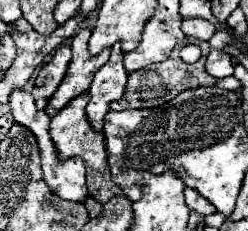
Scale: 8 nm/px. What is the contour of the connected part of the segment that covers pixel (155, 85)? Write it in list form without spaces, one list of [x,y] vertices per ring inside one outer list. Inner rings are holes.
[[[203,42],[199,46],[203,50],[203,56],[195,62],[195,64],[187,64],[181,60],[179,56],[179,48],[171,52],[171,56],[161,62],[161,64],[153,64],[151,68],[143,68],[143,70],[135,70],[129,74],[127,80],[127,88],[121,100],[115,100],[115,104],[111,104],[111,110],[127,110],[127,108],[155,108],[161,106],[165,102],[169,102],[171,98],[175,98],[179,92],[189,90],[189,88],[199,88],[199,86],[213,86],[217,84],[217,80],[205,70],[205,58],[209,54],[209,44]]]

